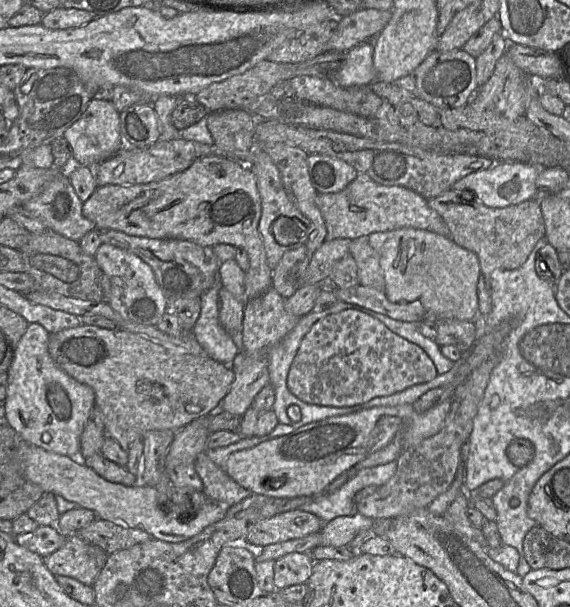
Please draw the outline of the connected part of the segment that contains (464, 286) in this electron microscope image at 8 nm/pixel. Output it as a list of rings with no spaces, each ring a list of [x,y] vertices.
[[[399,228],[391,231],[384,232],[375,232],[368,236],[369,244],[371,247],[379,254],[380,266],[385,278],[385,294],[389,301],[397,302],[413,302],[419,301],[426,313],[428,314],[427,318],[436,318],[436,319],[453,319],[460,321],[473,321],[478,316],[478,291],[477,283],[479,276],[481,274],[481,268],[479,264],[479,259],[475,253],[469,251],[465,248],[460,247],[455,243],[450,237],[445,237],[434,232],[414,229],[414,228]]]

